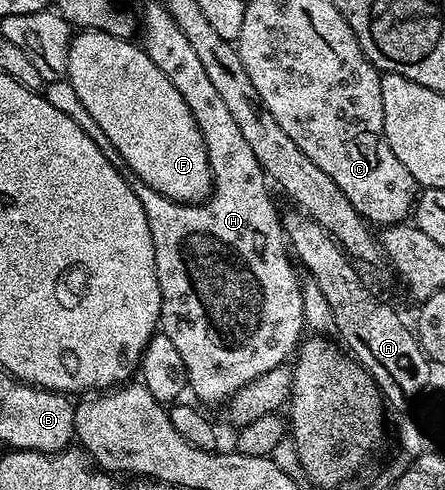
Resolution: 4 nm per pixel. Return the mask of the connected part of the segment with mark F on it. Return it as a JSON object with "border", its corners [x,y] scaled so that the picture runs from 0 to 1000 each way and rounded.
{"border":[[[175,63],[155,88],[153,143],[148,157],[178,208],[196,233],[222,249],[222,265],[267,306],[276,331],[303,347],[330,380],[351,394],[366,396],[378,408],[402,416],[452,414],[476,392],[479,357],[474,353],[467,306],[461,284],[447,265],[443,239],[429,233],[411,192],[382,167],[375,151],[357,143],[351,120],[328,110],[324,96],[299,92],[297,80],[270,82],[236,63]]]}

